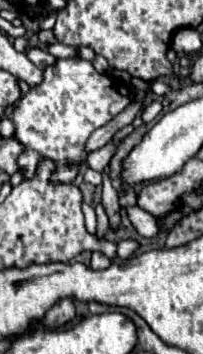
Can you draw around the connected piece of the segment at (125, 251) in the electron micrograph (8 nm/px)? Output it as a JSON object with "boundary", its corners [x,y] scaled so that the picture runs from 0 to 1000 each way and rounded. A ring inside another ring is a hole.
{"boundary":[[[601,678],[601,684],[581,689],[571,723],[581,723],[591,734],[621,734],[621,729],[640,729],[640,723],[660,718],[670,701],[680,701],[680,684],[670,684],[670,678]]]}

